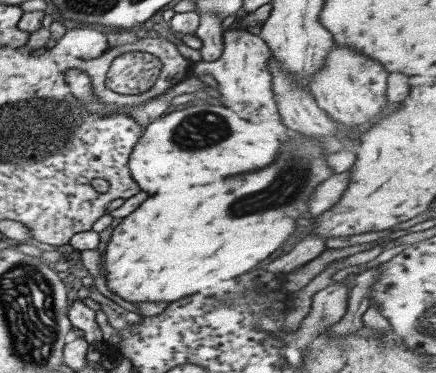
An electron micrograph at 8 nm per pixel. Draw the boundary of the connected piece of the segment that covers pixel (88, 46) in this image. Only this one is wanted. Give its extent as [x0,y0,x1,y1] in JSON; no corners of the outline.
[57,26,108,60]

